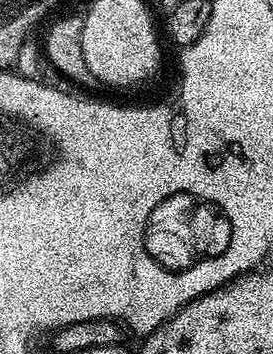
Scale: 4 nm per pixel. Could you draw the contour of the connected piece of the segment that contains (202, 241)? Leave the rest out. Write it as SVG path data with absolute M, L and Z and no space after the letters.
M172 190L171 194L165 193L161 203L147 208L144 219L147 234L139 234L139 250L143 250L143 258L147 258L155 270L163 270L163 274L171 274L171 278L191 274L191 270L203 266L203 262L215 262L235 246L233 222L229 214L225 214L225 205L217 201L205 210L195 204L193 192L183 194L181 190Z

